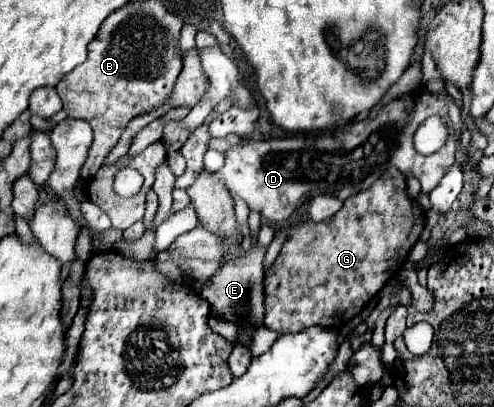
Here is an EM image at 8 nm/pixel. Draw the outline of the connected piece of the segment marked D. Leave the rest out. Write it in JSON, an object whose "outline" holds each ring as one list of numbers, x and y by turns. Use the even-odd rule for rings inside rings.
{"outline":[[421,86,413,94,391,100,373,120,345,124,331,136,271,138,259,142,243,138,225,152,225,164,215,176,233,196,243,198,251,210,259,212,269,222,287,220,309,192,313,192,313,196,329,194,347,200,349,196,367,190,391,166,401,170,403,176,417,178,421,192,429,194,453,166,457,146,455,132,449,128,449,140,439,152,431,156,415,152,413,134,431,114,447,118,447,100,429,92,427,86]]}

